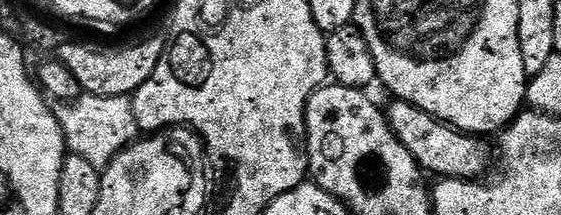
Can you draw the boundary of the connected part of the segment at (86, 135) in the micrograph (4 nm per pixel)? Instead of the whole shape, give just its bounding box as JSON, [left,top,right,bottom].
[53,93,139,171]

